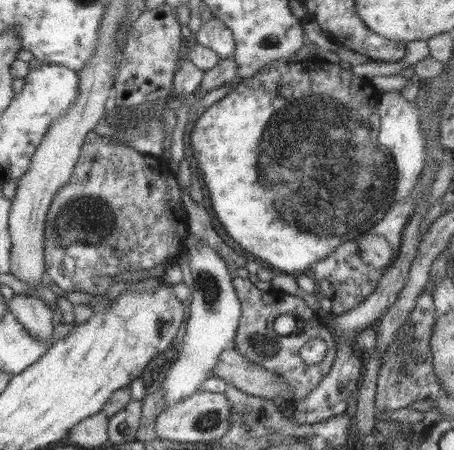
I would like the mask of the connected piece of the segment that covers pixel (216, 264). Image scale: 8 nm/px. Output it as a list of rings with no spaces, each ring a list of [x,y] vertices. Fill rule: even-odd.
[[[200,238],[197,246],[188,250],[191,259],[189,259],[190,274],[192,277],[193,292],[191,292],[191,303],[189,303],[189,316],[187,323],[185,323],[185,335],[178,344],[177,360],[169,366],[165,371],[165,376],[160,383],[163,387],[163,408],[169,408],[175,405],[176,402],[182,401],[185,397],[193,395],[199,391],[199,385],[209,379],[213,375],[213,367],[217,363],[219,353],[225,347],[232,347],[233,337],[239,325],[239,315],[241,315],[241,308],[235,295],[235,288],[231,287],[231,279],[233,275],[229,274],[229,268],[223,261],[223,258],[209,248],[205,239]]]

